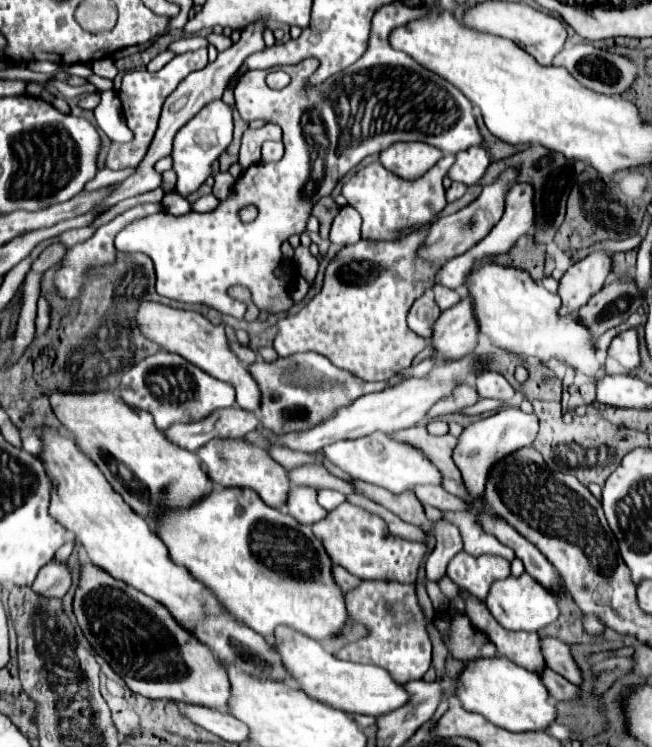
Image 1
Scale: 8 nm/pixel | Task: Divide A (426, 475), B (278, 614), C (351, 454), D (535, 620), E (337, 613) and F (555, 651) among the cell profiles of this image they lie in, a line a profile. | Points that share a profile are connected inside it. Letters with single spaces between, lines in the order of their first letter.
A C
B E
D
F

